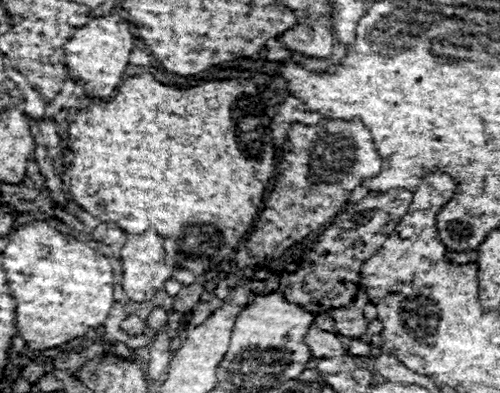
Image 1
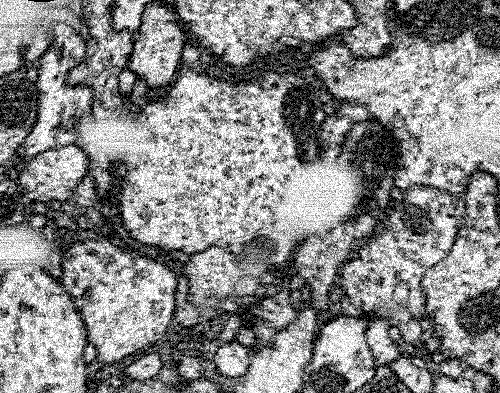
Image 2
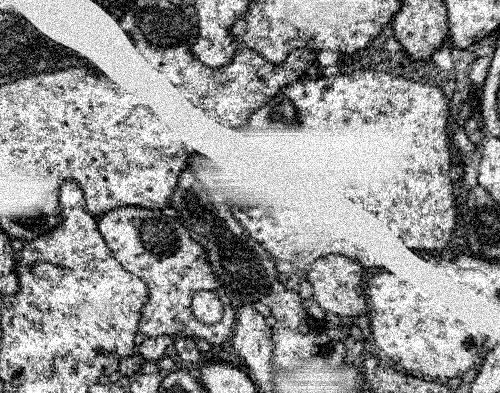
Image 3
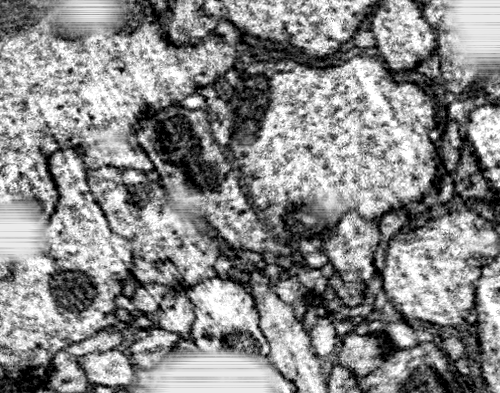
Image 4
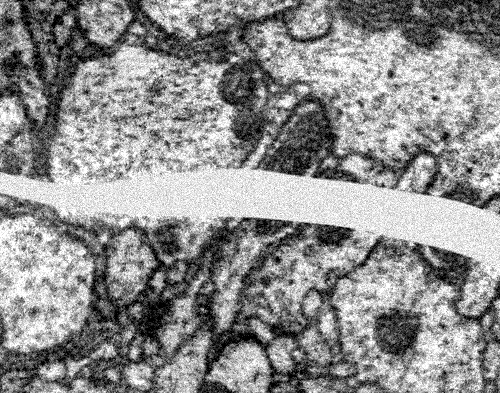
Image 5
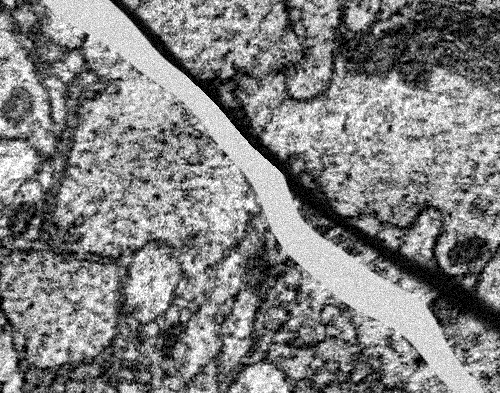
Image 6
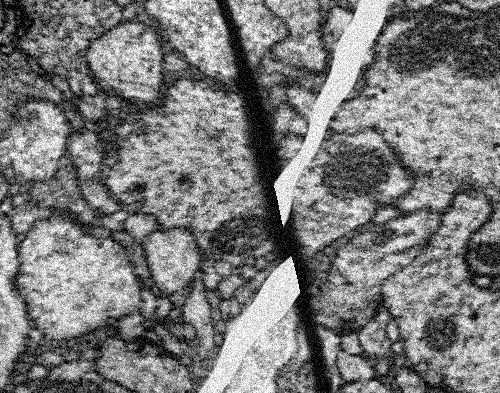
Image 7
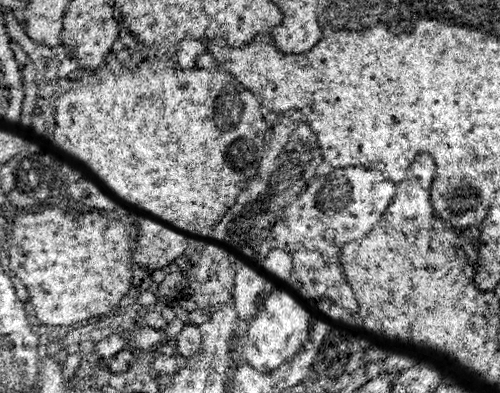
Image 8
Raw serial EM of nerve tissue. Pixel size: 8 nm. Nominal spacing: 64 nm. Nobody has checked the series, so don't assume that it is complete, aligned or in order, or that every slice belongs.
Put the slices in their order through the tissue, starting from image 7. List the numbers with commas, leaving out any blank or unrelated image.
7, 1, 4, 2, 5, 6, 8, 3

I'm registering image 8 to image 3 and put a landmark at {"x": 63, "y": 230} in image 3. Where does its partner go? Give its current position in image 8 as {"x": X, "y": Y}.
{"x": 427, "y": 208}

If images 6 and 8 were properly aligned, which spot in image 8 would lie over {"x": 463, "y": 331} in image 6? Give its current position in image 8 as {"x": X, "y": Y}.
{"x": 431, "y": 334}

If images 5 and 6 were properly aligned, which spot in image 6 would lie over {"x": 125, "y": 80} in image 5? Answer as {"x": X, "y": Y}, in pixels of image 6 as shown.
{"x": 138, "y": 120}

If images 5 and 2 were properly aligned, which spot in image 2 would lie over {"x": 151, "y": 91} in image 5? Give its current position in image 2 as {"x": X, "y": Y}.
{"x": 214, "y": 121}

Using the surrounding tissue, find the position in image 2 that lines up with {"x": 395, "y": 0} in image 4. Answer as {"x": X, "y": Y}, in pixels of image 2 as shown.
{"x": 160, "y": 21}

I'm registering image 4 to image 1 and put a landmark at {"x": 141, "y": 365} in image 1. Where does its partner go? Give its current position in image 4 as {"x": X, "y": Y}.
{"x": 340, "y": 339}

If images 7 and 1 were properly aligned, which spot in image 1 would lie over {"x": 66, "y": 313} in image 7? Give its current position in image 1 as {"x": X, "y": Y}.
{"x": 46, "y": 321}

